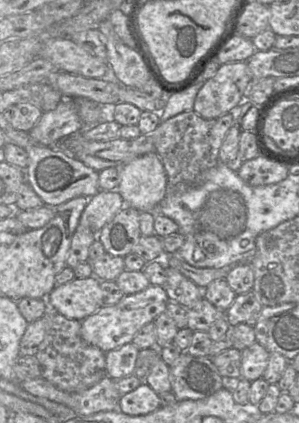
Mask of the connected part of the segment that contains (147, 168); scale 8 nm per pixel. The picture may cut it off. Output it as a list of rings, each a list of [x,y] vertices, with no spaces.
[[[150,152],[128,163],[121,163],[119,169],[120,182],[116,190],[122,196],[125,205],[129,205],[139,212],[154,213],[156,206],[168,193],[167,174],[157,153]]]

